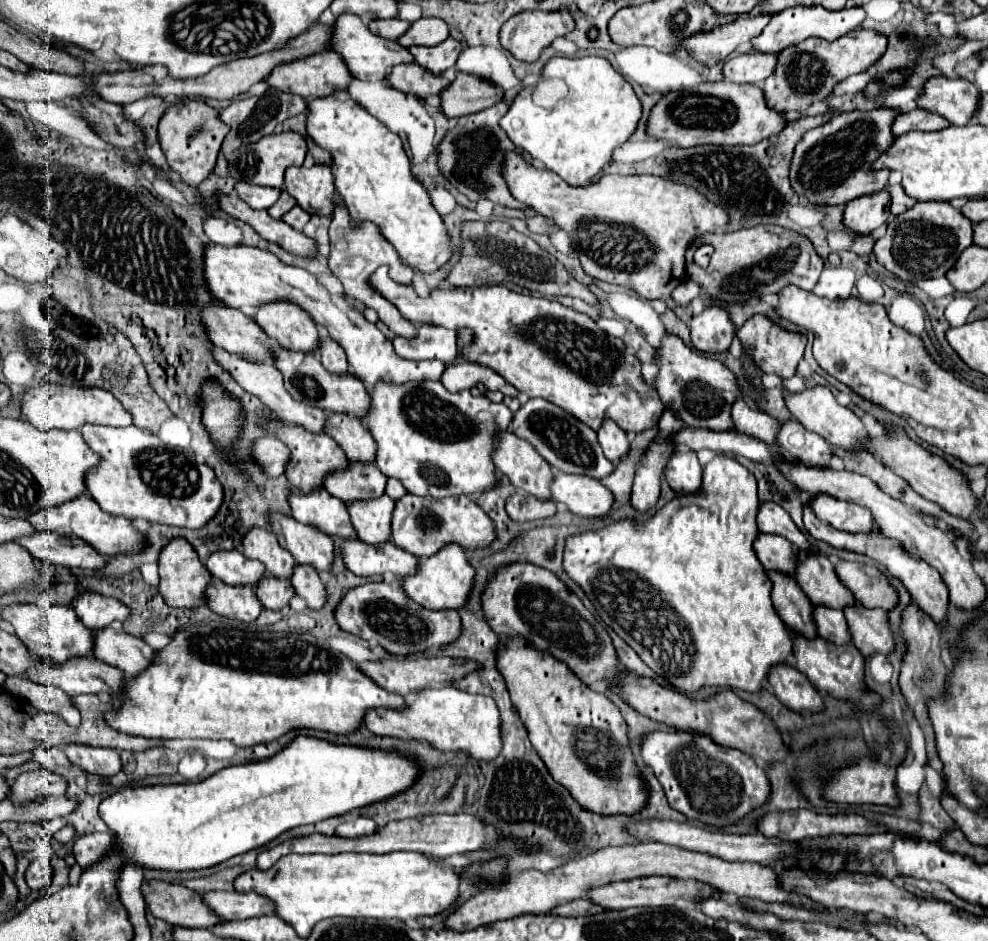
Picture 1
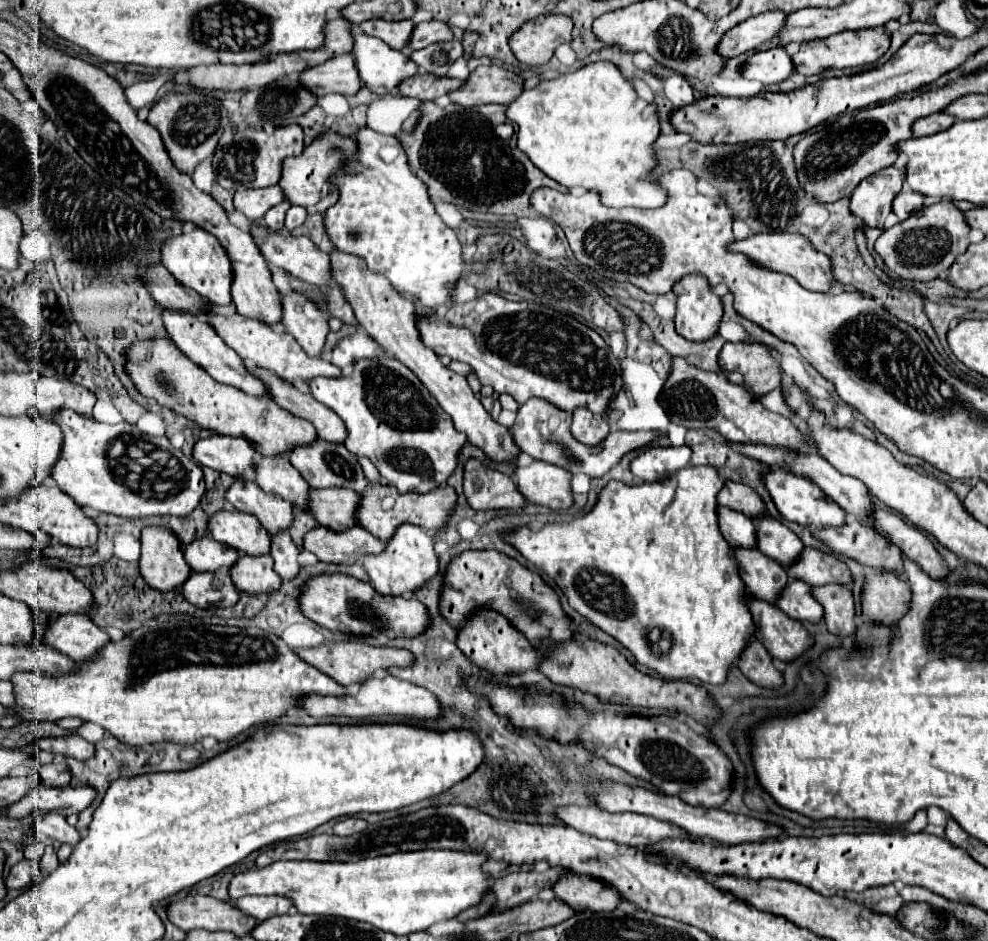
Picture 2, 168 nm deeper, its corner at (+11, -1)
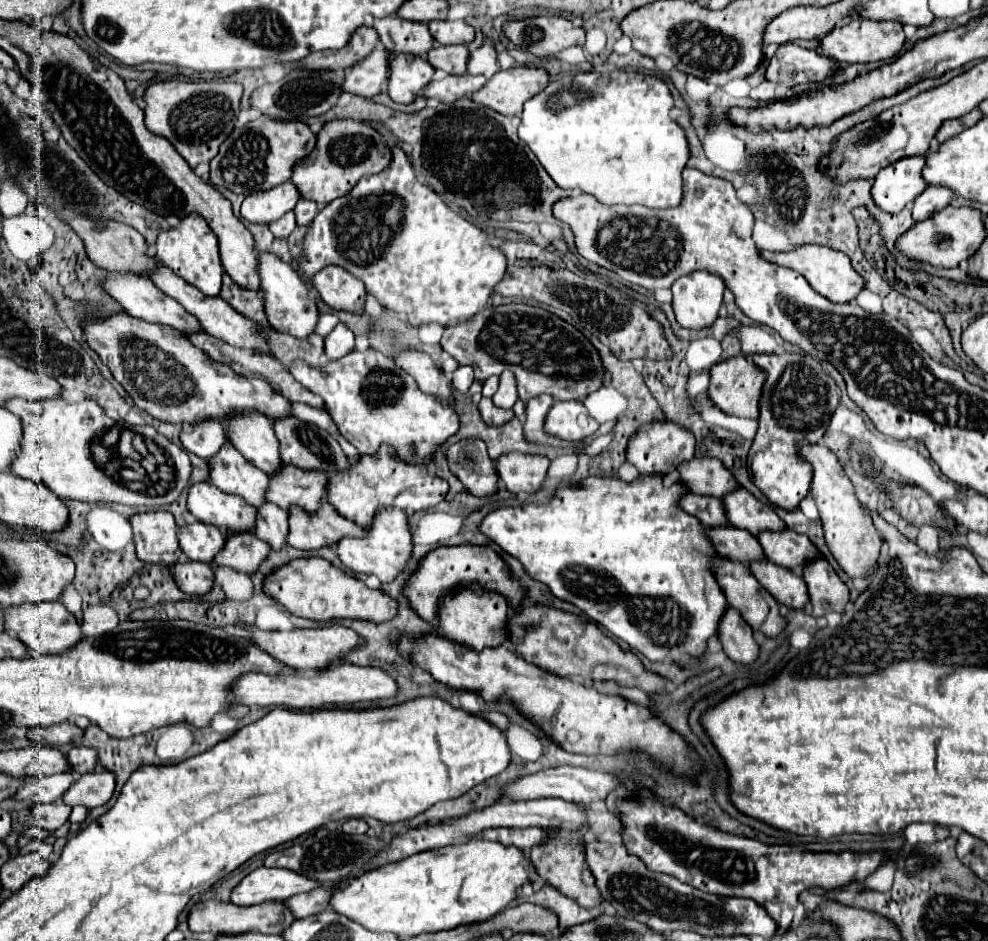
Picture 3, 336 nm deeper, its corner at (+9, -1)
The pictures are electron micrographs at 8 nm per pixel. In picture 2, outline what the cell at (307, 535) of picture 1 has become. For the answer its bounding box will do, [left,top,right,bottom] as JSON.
[225,477,293,535]

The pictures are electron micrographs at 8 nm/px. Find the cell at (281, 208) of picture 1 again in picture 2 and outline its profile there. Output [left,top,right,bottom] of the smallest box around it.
[265,201,291,231]

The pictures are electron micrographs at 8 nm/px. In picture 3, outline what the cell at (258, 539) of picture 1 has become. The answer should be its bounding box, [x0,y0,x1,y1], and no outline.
[189,483,257,533]

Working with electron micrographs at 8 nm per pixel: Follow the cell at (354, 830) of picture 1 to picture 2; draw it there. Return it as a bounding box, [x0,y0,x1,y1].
[333,817,367,835]

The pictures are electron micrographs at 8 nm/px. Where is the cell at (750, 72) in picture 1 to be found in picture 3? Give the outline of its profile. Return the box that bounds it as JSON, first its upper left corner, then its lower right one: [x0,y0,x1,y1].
[765,43,835,85]

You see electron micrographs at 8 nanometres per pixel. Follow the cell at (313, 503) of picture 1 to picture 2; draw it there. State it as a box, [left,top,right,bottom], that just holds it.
[253,455,309,509]

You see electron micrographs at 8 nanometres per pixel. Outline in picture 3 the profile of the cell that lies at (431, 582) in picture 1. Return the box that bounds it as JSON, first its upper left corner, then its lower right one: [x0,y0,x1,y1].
[337,509,413,583]

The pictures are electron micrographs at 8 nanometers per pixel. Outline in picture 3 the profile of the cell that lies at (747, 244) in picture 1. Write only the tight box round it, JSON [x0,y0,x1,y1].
[759,245,863,303]

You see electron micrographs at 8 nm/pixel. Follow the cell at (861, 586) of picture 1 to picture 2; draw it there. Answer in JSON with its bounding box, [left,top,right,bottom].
[787,547,851,587]

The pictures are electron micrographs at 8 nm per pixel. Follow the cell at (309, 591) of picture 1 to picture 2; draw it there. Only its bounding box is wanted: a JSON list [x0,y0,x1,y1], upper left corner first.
[271,531,299,581]

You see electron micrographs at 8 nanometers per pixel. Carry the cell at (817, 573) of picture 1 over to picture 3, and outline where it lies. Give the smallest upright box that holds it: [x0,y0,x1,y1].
[723,489,787,537]

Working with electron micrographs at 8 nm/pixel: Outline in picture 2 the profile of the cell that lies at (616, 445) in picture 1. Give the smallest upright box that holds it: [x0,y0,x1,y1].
[571,407,609,445]

